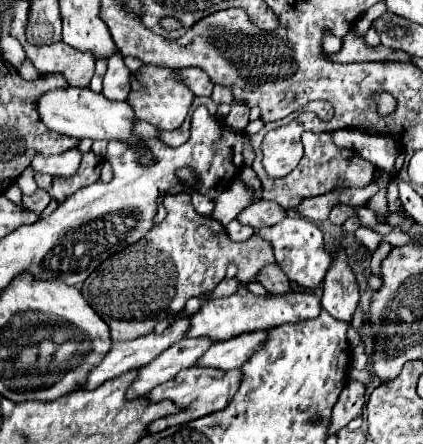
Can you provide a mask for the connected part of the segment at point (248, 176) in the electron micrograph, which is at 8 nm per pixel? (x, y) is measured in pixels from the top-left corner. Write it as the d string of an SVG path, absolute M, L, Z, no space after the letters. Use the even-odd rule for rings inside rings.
M243 168L239 176L241 176L241 180L243 180L247 186L251 186L251 188L255 190L255 196L261 198L261 182L259 182L257 174L255 174L251 168Z

